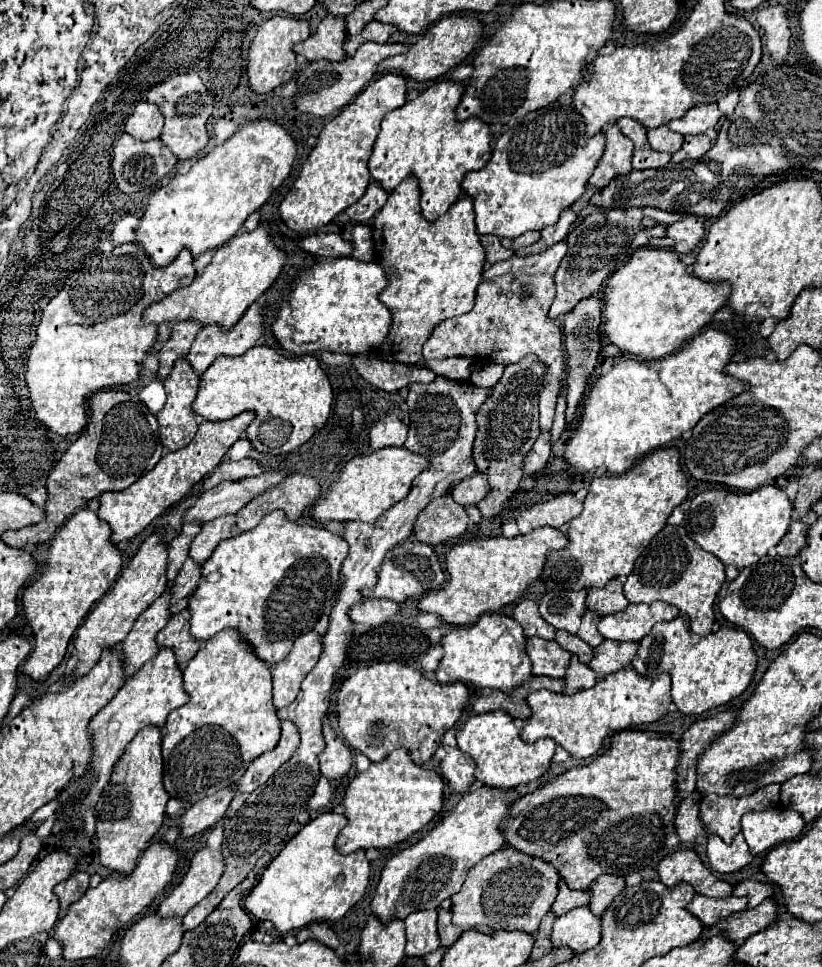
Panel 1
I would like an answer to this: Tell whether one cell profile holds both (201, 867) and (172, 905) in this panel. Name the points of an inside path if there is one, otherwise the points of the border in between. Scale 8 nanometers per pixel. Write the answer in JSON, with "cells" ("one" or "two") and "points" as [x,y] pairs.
{"cells":"one","points":[[174,901]]}

